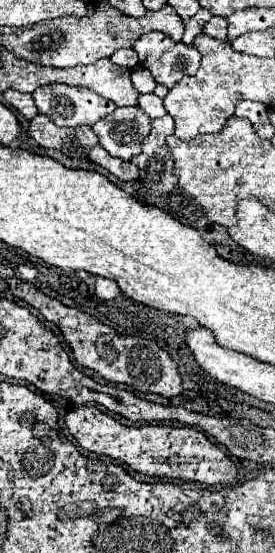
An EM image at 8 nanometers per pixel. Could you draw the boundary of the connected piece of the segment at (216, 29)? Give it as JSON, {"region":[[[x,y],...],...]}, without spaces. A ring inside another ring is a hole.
{"region":[[[212,16],[212,18],[210,18],[210,22],[202,28],[202,32],[204,32],[206,36],[218,38],[218,40],[226,40],[226,18]]]}

